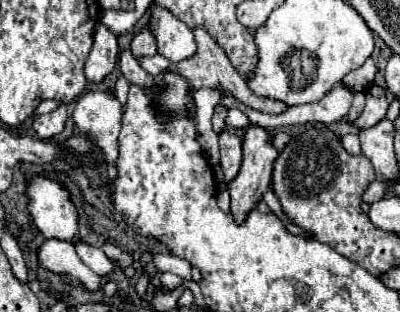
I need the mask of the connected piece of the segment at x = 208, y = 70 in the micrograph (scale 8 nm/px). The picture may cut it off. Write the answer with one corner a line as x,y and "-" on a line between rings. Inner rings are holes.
193,29
193,35
195,35
195,41
197,43
196,53
189,59
180,61
176,64
176,71
185,77
190,85
193,87
221,87
221,89
227,89
231,91
233,97
237,97
241,103
245,103
247,107
253,107
253,109
259,109
263,113
269,113
269,115
277,115
277,113
283,113
287,109
287,105
283,105
281,101
275,101
275,99
267,99
267,97
259,97
255,95
249,85
241,79
241,75
233,69
233,65
229,63
225,51
209,37
209,33
205,29

